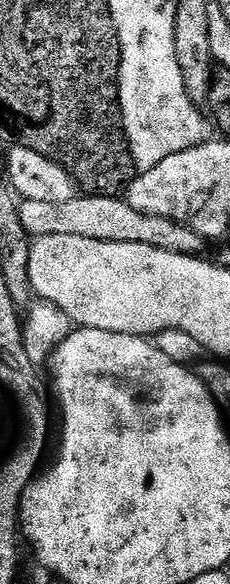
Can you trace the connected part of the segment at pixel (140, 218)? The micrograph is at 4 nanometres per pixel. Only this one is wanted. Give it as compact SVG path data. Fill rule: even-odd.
M74 194L71 202L21 200L17 212L19 228L25 231L29 238L47 234L75 234L76 237L99 239L107 243L143 243L146 246L155 246L159 250L167 250L173 254L198 257L204 253L202 251L207 247L205 237L195 234L190 228L174 220L143 214L117 196Z

